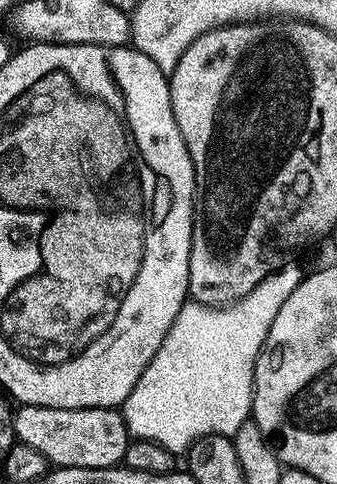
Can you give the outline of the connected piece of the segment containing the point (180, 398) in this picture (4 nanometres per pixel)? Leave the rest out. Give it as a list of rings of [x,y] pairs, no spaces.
[[[287,263],[276,273],[263,279],[262,283],[233,305],[201,305],[190,299],[176,315],[168,331],[166,341],[160,343],[160,351],[152,363],[140,375],[136,387],[124,403],[126,428],[138,439],[156,439],[161,445],[171,447],[189,446],[191,440],[219,431],[233,431],[248,417],[248,406],[254,399],[254,359],[262,350],[262,338],[270,329],[270,319],[280,307],[288,293],[296,291],[302,281],[304,269]]]

